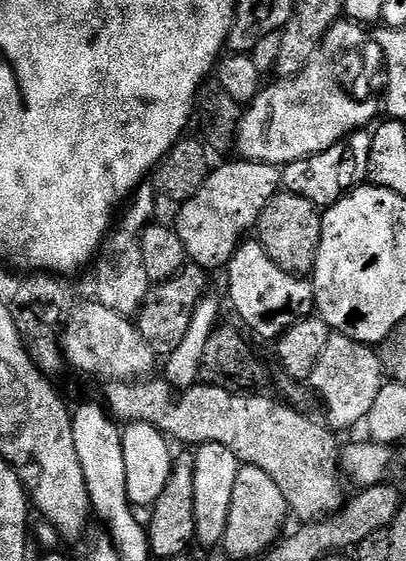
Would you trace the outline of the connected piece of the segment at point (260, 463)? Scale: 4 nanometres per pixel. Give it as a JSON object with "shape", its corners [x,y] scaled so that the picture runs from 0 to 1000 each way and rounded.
{"shape":[[[379,670],[367,677],[333,677],[328,681],[271,681],[264,686],[256,722],[273,745],[300,756],[325,752],[362,752],[387,759],[411,783],[431,790],[461,788],[461,797],[485,799],[512,791],[552,791],[571,813],[586,816],[601,831],[628,831],[670,848],[670,857],[690,868],[700,882],[707,911],[736,923],[736,932],[781,930],[796,923],[830,916],[857,893],[857,879],[842,868],[847,847],[837,836],[837,793],[828,783],[825,768],[810,758],[781,752],[675,709],[655,709],[653,701],[640,702],[574,702],[539,688],[490,684],[470,695],[446,701],[431,695],[416,681],[397,672]]]}

